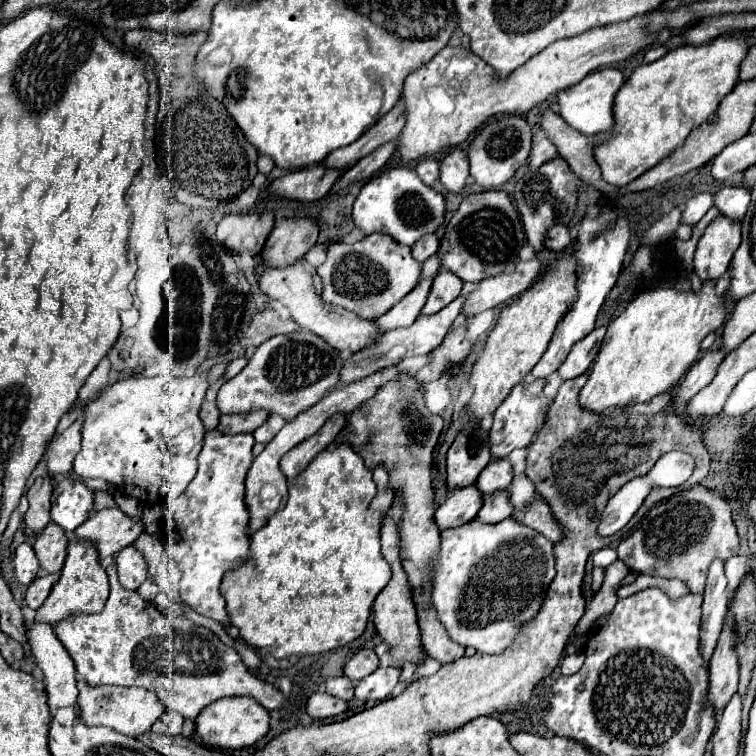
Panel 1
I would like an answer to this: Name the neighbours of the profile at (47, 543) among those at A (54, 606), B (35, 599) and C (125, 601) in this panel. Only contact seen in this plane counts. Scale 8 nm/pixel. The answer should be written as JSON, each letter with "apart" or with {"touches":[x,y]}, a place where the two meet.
{"A":{"touches":[65,555]},"B":{"touches":[50,573]},"C":"apart"}

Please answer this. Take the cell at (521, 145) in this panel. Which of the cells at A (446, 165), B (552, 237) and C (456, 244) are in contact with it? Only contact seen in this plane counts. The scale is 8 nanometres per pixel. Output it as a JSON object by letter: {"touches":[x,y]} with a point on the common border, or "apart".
{"A":{"touches":[469,164]},"B":"apart","C":{"touches":[490,189]}}

